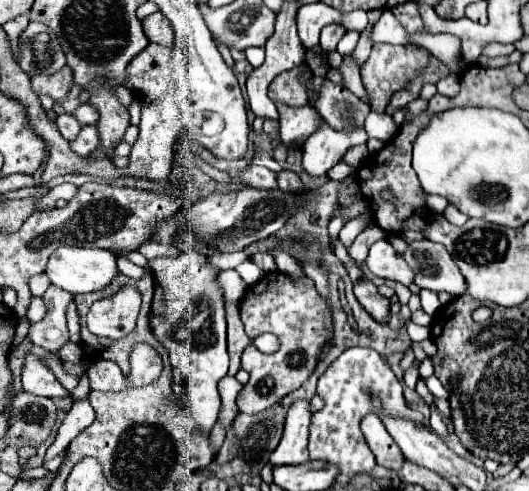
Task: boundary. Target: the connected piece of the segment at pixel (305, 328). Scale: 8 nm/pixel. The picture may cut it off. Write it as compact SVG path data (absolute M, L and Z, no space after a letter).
M269 272L261 282L245 292L241 302L241 320L249 338L257 338L271 332L279 340L279 350L275 354L261 352L255 344L249 344L241 356L241 368L249 372L249 382L237 396L239 412L259 414L271 408L289 392L297 390L315 370L321 352L331 338L331 314L325 300L313 286L313 280L293 280L283 272Z

